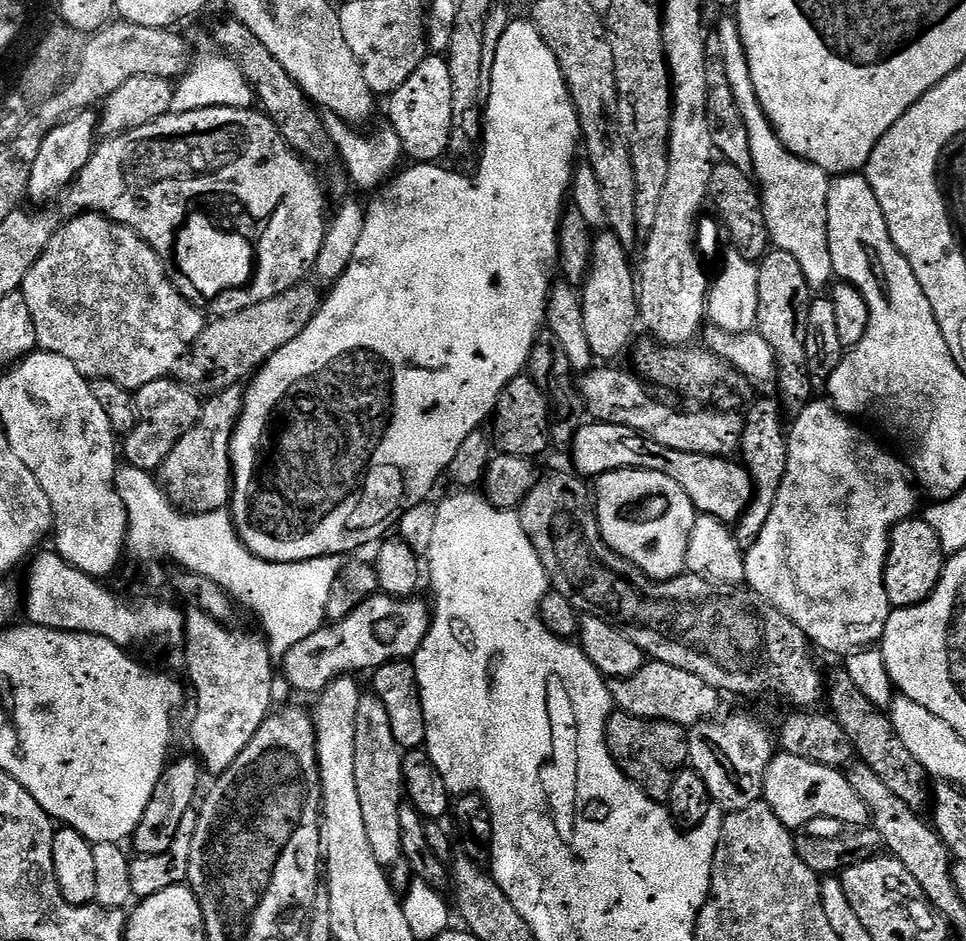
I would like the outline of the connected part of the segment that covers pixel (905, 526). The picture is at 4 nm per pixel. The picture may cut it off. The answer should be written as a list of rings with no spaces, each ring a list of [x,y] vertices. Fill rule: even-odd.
[[[923,518],[904,520],[896,526],[888,543],[888,557],[884,567],[886,598],[892,603],[893,609],[921,604],[938,586],[945,563],[946,553],[942,542],[934,532],[934,527]]]

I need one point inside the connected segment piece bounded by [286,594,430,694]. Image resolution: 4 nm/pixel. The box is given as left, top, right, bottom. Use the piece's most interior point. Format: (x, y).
(384, 628)

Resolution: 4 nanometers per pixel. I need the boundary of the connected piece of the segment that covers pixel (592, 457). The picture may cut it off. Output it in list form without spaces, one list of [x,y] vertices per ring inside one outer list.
[[[584,422],[576,431],[570,445],[572,464],[575,475],[580,478],[599,478],[607,472],[617,472],[619,468],[641,468],[658,474],[666,474],[682,486],[686,498],[696,508],[697,513],[713,516],[732,526],[748,509],[754,495],[752,479],[743,463],[733,462],[723,456],[699,456],[686,454],[682,450],[670,450],[666,446],[658,446],[658,442],[647,440],[639,432],[617,424]]]

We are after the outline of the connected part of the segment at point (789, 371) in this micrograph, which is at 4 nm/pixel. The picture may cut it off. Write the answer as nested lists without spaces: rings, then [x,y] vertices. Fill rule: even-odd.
[[[773,247],[760,261],[758,261],[758,314],[756,315],[755,331],[760,333],[766,342],[770,342],[770,350],[774,350],[776,359],[776,374],[774,388],[780,391],[779,403],[789,417],[795,418],[801,410],[813,399],[812,387],[814,381],[808,374],[806,366],[806,314],[810,310],[814,299],[813,289],[806,282],[806,274],[802,274],[802,266],[797,260],[786,254],[786,250]]]

